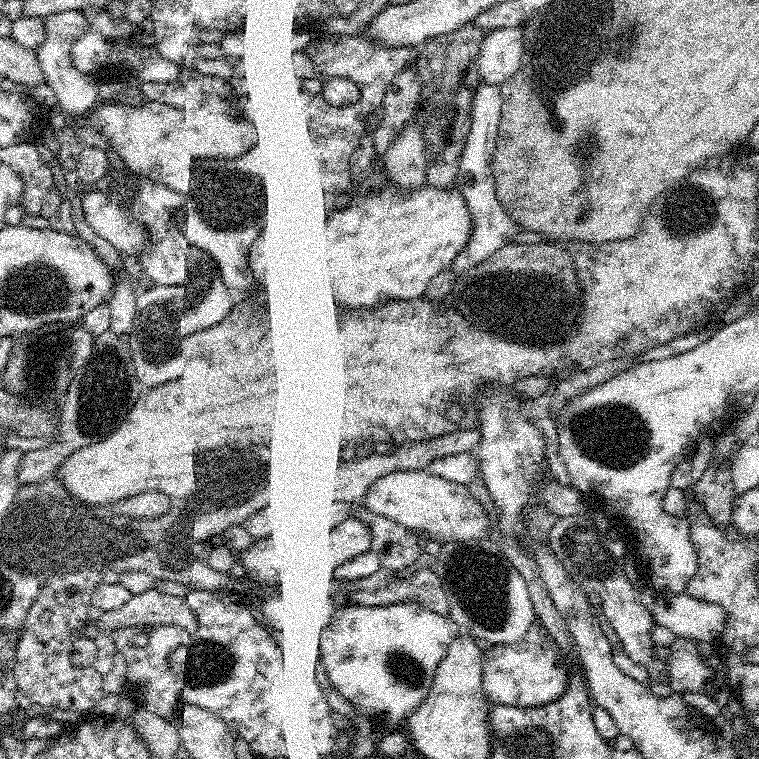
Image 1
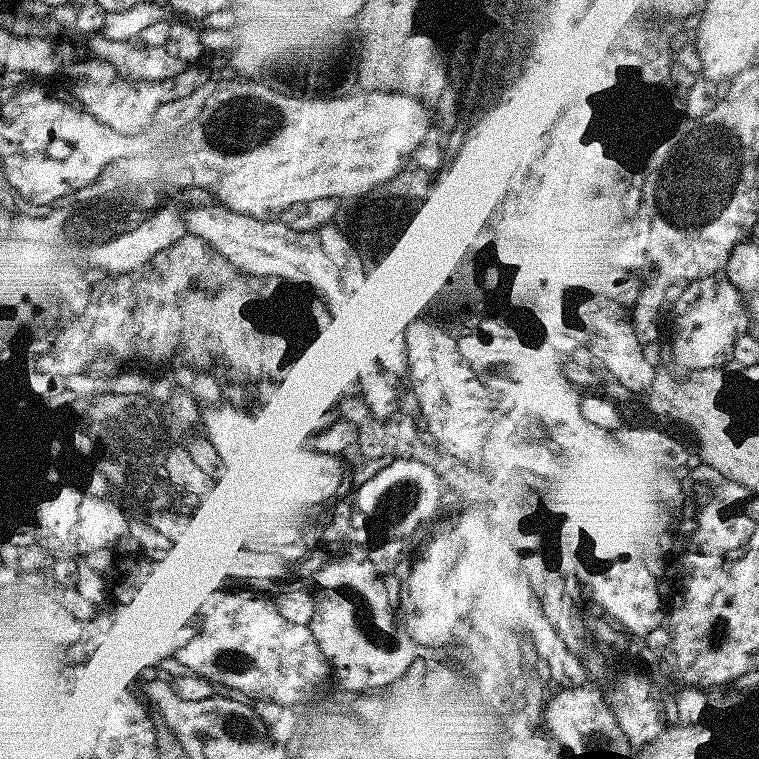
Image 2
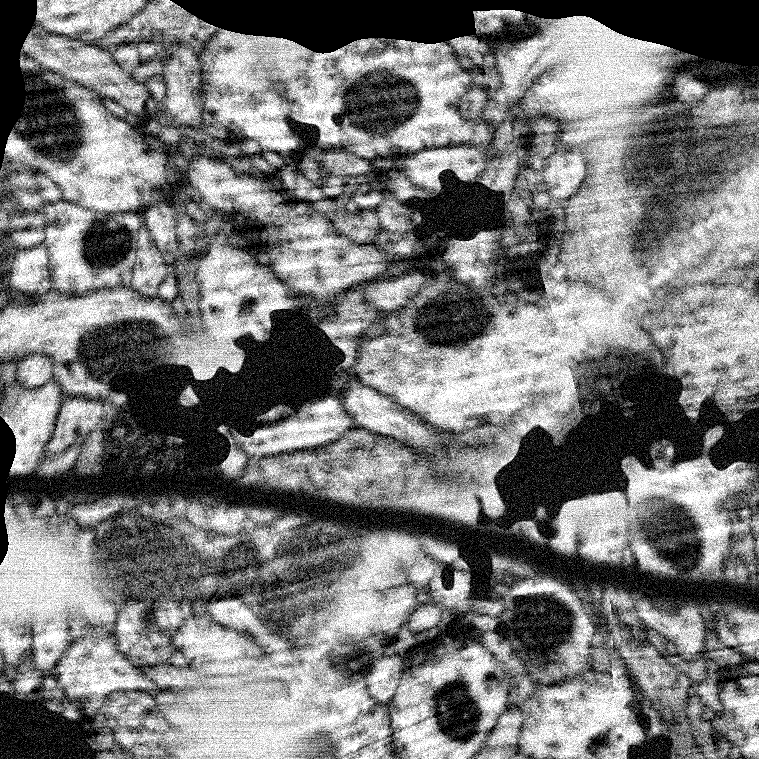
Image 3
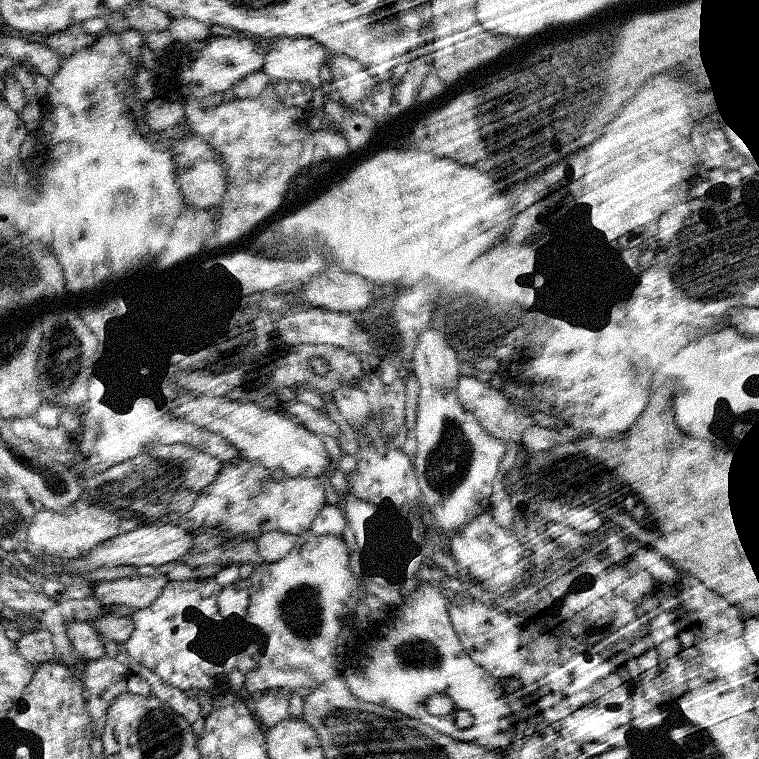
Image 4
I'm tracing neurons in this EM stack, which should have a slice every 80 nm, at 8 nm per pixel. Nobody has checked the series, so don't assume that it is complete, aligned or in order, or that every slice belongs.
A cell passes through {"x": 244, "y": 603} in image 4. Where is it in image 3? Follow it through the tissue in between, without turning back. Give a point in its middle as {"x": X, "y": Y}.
{"x": 384, "y": 675}

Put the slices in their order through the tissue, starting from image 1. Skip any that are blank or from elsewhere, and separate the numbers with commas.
1, 3, 2, 4

